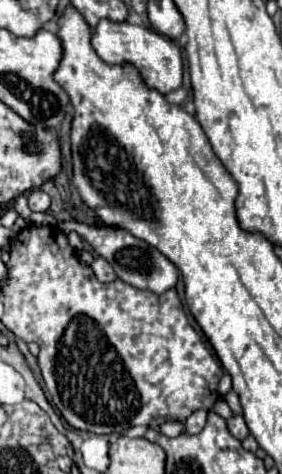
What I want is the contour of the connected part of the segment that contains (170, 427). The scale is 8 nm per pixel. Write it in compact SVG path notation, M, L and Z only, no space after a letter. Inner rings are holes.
M179 421L162 423L162 425L160 425L160 431L162 431L166 437L177 437L184 431L184 423Z

